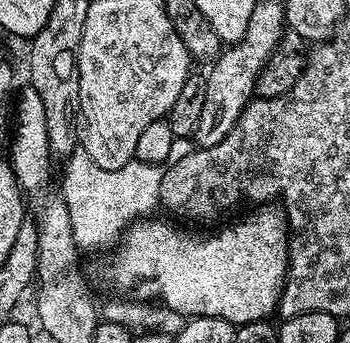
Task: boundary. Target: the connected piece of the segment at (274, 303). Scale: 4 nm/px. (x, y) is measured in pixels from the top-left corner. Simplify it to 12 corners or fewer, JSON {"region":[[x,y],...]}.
{"region":[[285,211],[218,236],[135,220],[106,268],[119,297],[234,325],[269,317]]}

